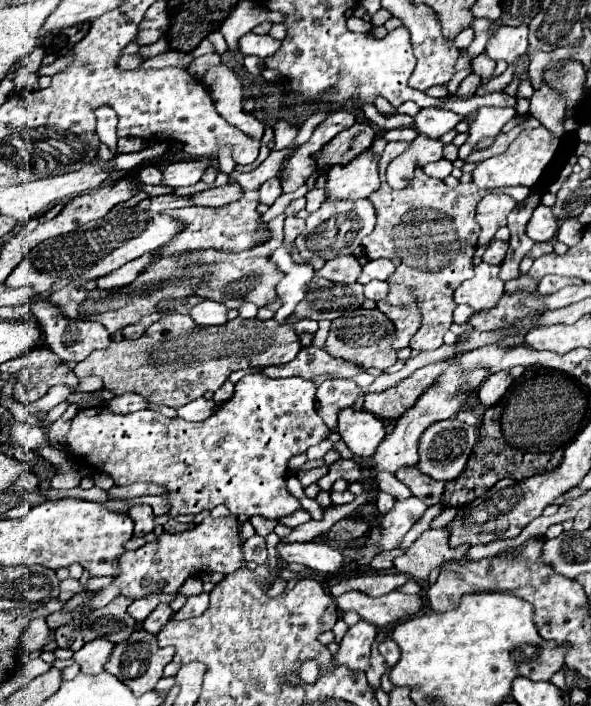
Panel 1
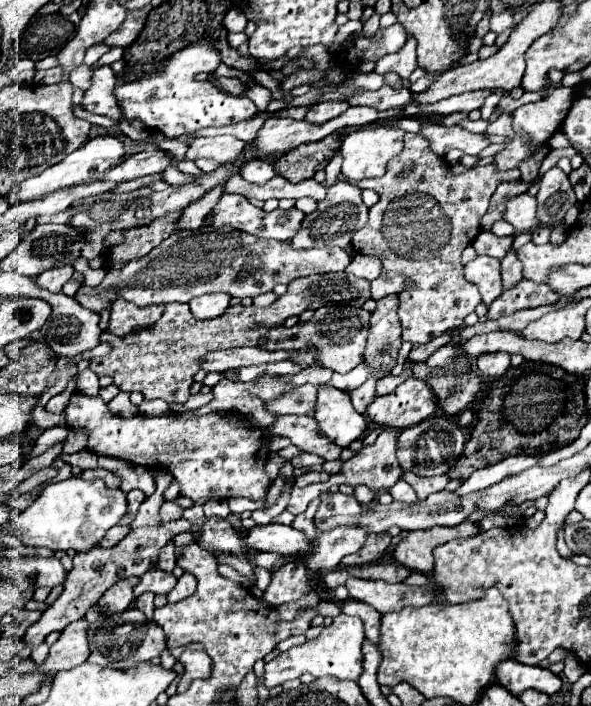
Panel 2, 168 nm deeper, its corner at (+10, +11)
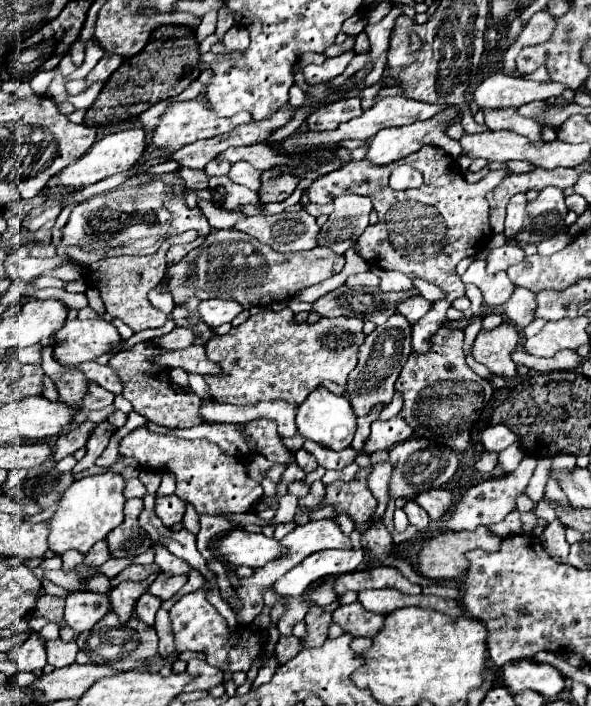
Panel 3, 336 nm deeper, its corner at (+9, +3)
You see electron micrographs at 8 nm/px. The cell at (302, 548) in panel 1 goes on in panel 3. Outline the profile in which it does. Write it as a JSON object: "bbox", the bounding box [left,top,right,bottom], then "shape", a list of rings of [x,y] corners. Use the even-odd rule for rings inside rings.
{"bbox":[215,529,283,567],"shape":[[[233,529],[227,531],[221,539],[217,539],[215,551],[219,559],[233,567],[237,565],[263,567],[265,563],[281,557],[283,547],[277,539],[269,539],[261,533],[257,535],[245,529]]]}

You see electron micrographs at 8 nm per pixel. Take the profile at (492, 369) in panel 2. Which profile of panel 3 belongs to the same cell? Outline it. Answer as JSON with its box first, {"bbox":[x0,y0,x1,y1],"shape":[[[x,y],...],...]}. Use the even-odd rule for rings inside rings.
{"bbox":[473,323,519,377],"shape":[[[501,323],[491,331],[479,331],[475,345],[473,345],[473,359],[483,363],[493,375],[499,377],[515,377],[517,365],[511,359],[519,343],[519,333],[515,325]]]}

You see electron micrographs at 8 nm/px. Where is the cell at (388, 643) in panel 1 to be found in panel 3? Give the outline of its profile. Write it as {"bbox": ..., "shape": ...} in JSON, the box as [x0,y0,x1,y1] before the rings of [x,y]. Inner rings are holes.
{"bbox":[333,601,383,637],"shape":[[[359,601],[351,605],[341,605],[333,611],[333,623],[337,623],[351,637],[375,637],[383,625],[381,613],[367,611]]]}

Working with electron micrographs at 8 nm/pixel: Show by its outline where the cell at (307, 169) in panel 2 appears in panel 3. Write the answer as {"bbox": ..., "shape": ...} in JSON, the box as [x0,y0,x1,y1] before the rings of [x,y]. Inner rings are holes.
{"bbox":[259,171,299,203],"shape":[[[263,171],[261,173],[261,187],[259,187],[259,201],[261,203],[271,203],[271,201],[285,201],[293,189],[297,187],[299,179],[283,173],[277,175],[277,171]]]}

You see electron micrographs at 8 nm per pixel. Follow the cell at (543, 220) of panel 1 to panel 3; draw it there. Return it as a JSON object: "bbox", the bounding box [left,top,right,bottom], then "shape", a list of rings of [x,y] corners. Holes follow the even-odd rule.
{"bbox":[505,193,527,239],"shape":[[[523,193],[515,195],[509,205],[507,205],[507,219],[505,219],[505,237],[507,239],[513,239],[515,233],[521,229],[523,221],[525,221],[525,205],[527,205],[527,199]]]}

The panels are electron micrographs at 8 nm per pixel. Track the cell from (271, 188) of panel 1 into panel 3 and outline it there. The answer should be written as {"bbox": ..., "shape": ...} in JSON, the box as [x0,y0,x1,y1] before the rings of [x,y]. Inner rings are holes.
{"bbox":[227,163,261,191],"shape":[[[235,163],[231,165],[231,171],[227,173],[227,177],[233,181],[233,183],[239,183],[239,185],[245,185],[253,191],[257,191],[257,185],[261,183],[259,177],[261,177],[261,171],[253,169],[249,163]]]}

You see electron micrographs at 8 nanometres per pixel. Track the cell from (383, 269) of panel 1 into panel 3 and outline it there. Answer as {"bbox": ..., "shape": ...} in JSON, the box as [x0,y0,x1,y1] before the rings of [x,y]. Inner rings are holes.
{"bbox":[345,271,379,287],"shape":[[[365,271],[365,273],[357,273],[357,275],[351,275],[347,281],[345,281],[347,287],[377,287],[379,285],[379,277],[373,273],[373,271]]]}

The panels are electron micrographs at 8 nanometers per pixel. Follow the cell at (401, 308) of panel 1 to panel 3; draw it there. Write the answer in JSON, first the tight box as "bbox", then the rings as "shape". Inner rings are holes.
{"bbox":[347,313,411,417],"shape":[[[399,313],[391,315],[383,325],[375,327],[375,331],[365,337],[363,345],[359,345],[359,363],[349,373],[347,381],[347,399],[357,417],[371,413],[375,405],[387,407],[391,403],[395,393],[393,385],[405,361],[409,359],[409,353],[411,353],[411,323]]]}

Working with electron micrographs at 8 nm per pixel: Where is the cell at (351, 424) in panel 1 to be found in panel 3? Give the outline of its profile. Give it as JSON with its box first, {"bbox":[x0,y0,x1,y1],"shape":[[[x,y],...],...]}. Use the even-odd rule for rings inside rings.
{"bbox":[297,387,357,451],"shape":[[[317,387],[299,407],[297,407],[297,433],[305,439],[311,439],[319,445],[325,445],[333,451],[341,451],[351,445],[355,429],[357,429],[357,417],[345,397],[337,397],[325,387]]]}

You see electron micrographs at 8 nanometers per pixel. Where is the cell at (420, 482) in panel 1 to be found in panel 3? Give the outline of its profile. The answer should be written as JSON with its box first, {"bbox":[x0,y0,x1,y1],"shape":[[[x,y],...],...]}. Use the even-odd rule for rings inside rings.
{"bbox":[415,489,453,521],"shape":[[[431,489],[429,493],[421,493],[415,499],[419,503],[419,507],[423,507],[431,519],[439,521],[443,519],[453,503],[453,493],[449,489]]]}

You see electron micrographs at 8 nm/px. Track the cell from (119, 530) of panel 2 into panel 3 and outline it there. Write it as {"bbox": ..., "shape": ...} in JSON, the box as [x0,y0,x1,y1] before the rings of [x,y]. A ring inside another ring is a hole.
{"bbox":[83,539,109,565],"shape":[[[103,539],[103,541],[97,541],[89,549],[89,553],[85,553],[85,561],[83,563],[87,563],[87,565],[101,565],[107,559],[109,559],[109,551],[107,551],[107,541]]]}

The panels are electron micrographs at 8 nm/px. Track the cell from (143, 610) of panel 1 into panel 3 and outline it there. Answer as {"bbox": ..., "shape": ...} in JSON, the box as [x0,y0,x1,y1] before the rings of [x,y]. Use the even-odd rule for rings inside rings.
{"bbox":[147,573,187,601],"shape":[[[161,573],[161,575],[155,579],[155,583],[153,583],[147,591],[165,601],[165,599],[171,599],[185,583],[187,583],[187,575],[173,575],[173,577],[167,577],[167,575]]]}

